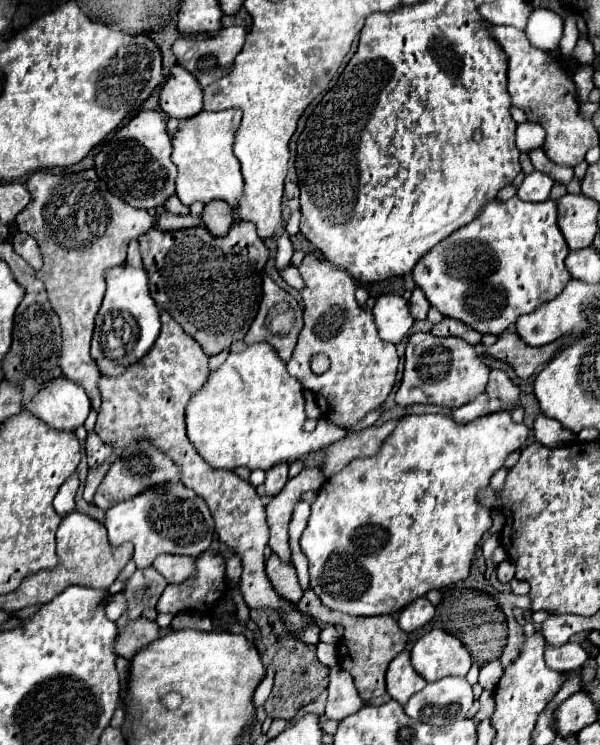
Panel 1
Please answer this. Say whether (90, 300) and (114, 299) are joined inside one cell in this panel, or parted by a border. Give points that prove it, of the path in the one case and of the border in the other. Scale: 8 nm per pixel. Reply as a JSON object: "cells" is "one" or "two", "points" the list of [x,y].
{"cells":"two","points":[[102,376],[102,373],[91,357],[90,342],[92,341],[95,319],[106,293],[105,275],[107,271],[126,264]]}

